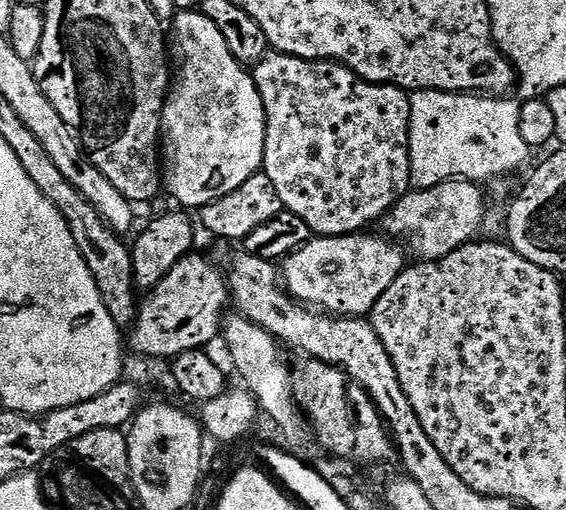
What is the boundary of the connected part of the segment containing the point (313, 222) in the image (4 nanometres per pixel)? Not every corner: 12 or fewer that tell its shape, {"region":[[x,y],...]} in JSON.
{"region":[[269,52],[263,173],[313,235],[412,181],[409,91]]}

